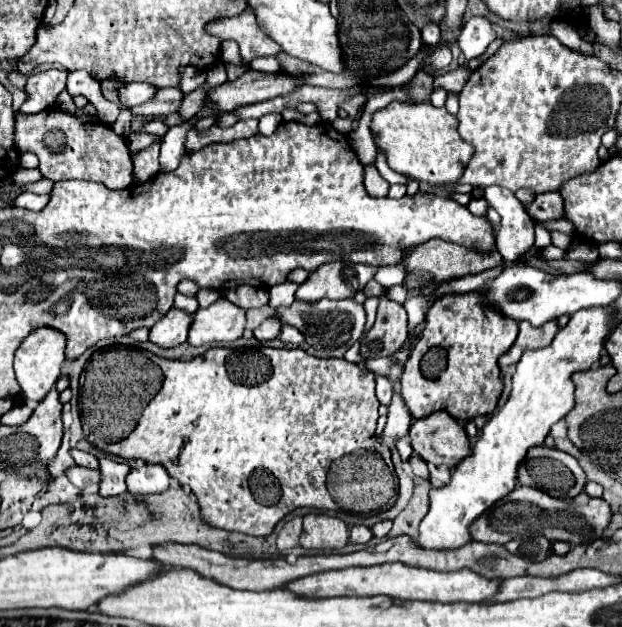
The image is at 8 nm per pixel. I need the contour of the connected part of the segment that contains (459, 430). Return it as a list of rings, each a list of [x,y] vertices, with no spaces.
[[[433,412],[415,420],[409,428],[409,438],[413,450],[435,466],[455,466],[471,452],[463,426],[447,412]]]

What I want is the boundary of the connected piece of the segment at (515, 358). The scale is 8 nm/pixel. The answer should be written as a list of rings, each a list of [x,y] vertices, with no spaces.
[[[519,322],[519,336],[515,344],[499,358],[499,366],[505,368],[509,364],[517,364],[521,360],[521,354],[525,350],[535,350],[535,348],[545,348],[557,334],[559,326],[557,322],[547,322],[545,326],[529,326],[529,322]]]

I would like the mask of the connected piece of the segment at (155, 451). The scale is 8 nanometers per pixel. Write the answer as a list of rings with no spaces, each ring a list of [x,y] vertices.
[[[253,346],[253,348],[209,348],[205,354],[193,358],[193,360],[165,360],[153,354],[153,362],[161,366],[161,372],[165,374],[165,382],[161,390],[155,394],[153,402],[145,406],[135,430],[123,438],[123,442],[117,442],[117,446],[109,446],[109,454],[121,456],[125,460],[129,458],[141,458],[151,464],[161,464],[169,476],[173,476],[179,484],[189,486],[193,494],[199,500],[201,506],[201,516],[207,522],[213,522],[215,528],[225,528],[233,532],[245,532],[251,536],[267,536],[273,532],[275,524],[287,516],[291,510],[299,506],[313,506],[321,510],[337,510],[337,504],[333,498],[329,498],[327,486],[325,486],[325,476],[335,458],[341,458],[343,454],[351,454],[357,450],[377,450],[383,452],[385,462],[391,462],[389,448],[381,446],[377,436],[375,436],[375,426],[377,426],[377,408],[379,400],[375,398],[375,374],[365,370],[361,364],[351,364],[343,358],[339,360],[327,360],[327,358],[315,358],[309,356],[301,348],[263,348],[263,346]]]

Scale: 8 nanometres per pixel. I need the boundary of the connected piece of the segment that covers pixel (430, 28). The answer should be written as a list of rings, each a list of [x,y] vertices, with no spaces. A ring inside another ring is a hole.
[[[427,22],[421,32],[423,32],[423,42],[425,42],[425,44],[437,46],[440,43],[441,31],[435,22]]]

